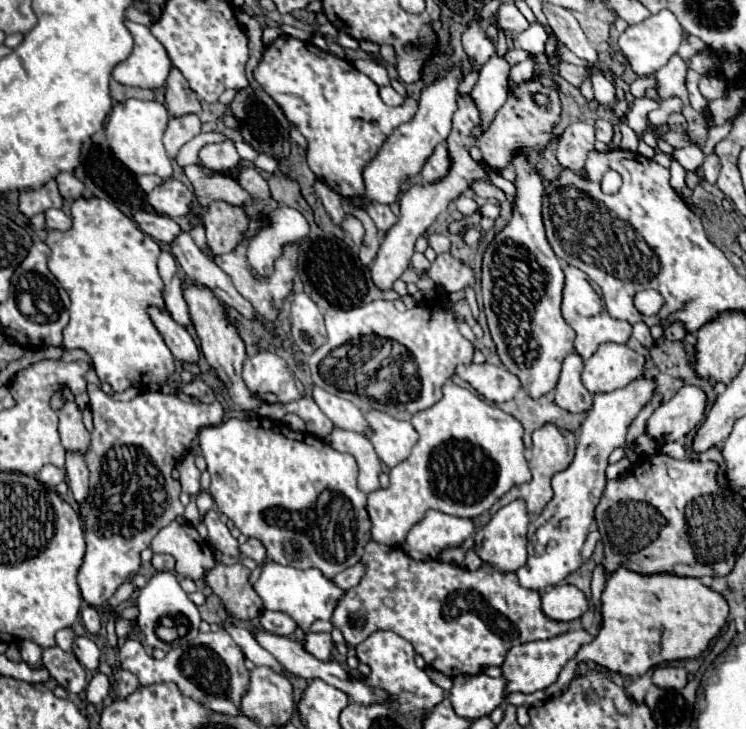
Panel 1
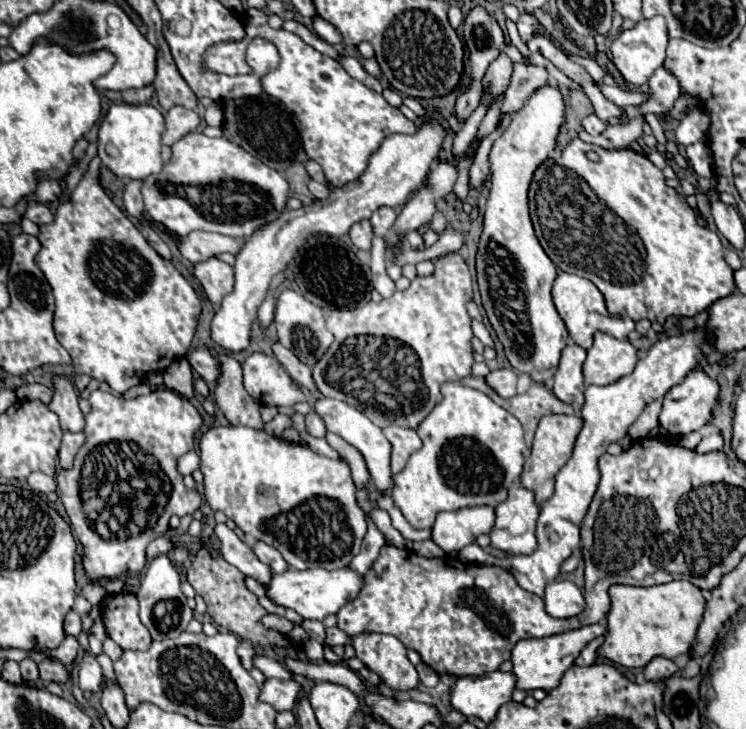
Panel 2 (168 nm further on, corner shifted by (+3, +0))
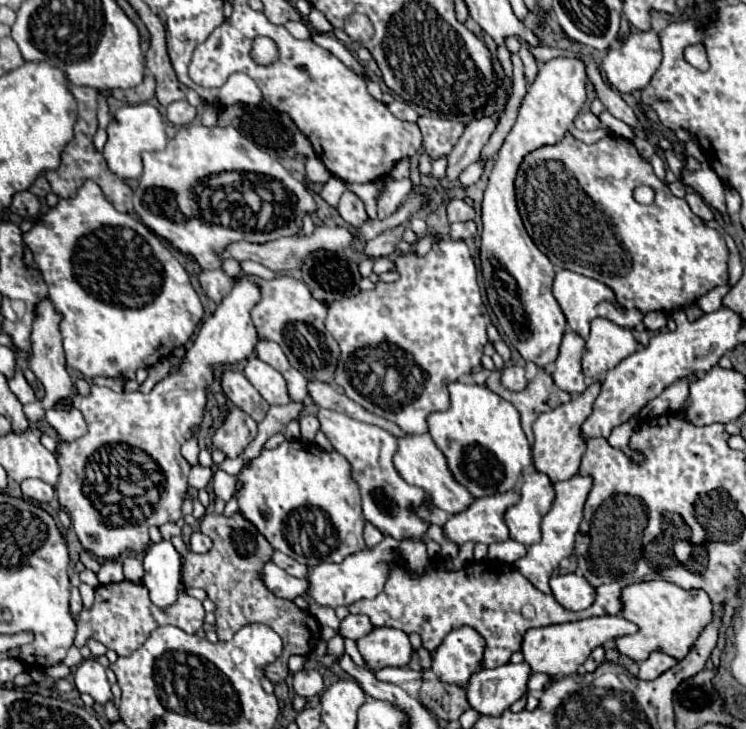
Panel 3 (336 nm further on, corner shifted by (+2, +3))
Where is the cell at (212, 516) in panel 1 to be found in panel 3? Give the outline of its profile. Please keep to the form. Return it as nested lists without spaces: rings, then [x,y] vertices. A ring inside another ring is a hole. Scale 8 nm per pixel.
[[[272,561],[264,563],[260,579],[262,579],[262,583],[264,583],[276,597],[294,599],[294,597],[306,593],[306,581],[304,581],[304,579],[290,577],[286,571],[278,569]]]

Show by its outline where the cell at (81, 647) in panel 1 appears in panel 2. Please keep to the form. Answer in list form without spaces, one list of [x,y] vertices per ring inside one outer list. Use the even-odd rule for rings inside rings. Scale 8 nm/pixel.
[[[85,652],[85,656],[81,658],[81,668],[79,668],[79,688],[85,692],[101,692],[103,688],[103,672],[101,672],[101,666],[99,662],[95,660],[93,654]]]

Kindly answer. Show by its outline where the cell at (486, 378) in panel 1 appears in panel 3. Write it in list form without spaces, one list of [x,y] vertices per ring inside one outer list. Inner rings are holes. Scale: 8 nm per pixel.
[[[504,367],[502,369],[502,385],[510,391],[522,391],[526,387],[526,377],[522,367]]]

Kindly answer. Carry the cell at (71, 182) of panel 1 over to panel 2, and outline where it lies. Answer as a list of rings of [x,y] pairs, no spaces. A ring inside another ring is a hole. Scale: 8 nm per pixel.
[[[41,180],[41,184],[37,184],[37,190],[35,190],[35,198],[43,204],[57,202],[61,194],[63,194],[63,190],[57,180]]]

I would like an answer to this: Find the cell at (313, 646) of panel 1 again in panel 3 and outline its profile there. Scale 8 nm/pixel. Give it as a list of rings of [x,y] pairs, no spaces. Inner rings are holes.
[[[348,615],[346,619],[340,621],[340,631],[338,635],[344,639],[360,639],[372,629],[370,619],[366,615]]]

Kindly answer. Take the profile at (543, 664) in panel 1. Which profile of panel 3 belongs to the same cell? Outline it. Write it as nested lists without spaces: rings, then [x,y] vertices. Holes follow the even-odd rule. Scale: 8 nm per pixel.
[[[604,615],[604,617],[590,617],[576,623],[562,623],[562,625],[548,625],[542,629],[526,631],[522,639],[522,655],[524,661],[532,667],[532,673],[546,673],[548,677],[570,677],[578,673],[578,667],[586,661],[590,651],[604,641],[612,641],[616,637],[636,633],[638,627],[626,621],[622,615]]]

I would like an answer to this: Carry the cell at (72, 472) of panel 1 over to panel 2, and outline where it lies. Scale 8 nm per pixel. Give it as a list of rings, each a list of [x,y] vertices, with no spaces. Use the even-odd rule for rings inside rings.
[[[65,432],[63,434],[63,442],[61,442],[61,448],[59,448],[59,460],[61,460],[61,466],[63,468],[71,468],[73,464],[73,458],[77,454],[77,450],[83,446],[85,442],[85,434],[83,432]]]

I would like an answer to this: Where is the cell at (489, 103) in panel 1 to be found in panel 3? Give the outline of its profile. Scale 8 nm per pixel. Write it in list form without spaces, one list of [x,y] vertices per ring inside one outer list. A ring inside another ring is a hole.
[[[406,223],[396,225],[384,233],[380,233],[376,239],[366,243],[366,255],[368,257],[388,257],[388,255],[396,255],[398,251],[398,243],[402,241],[402,235],[406,231]]]

